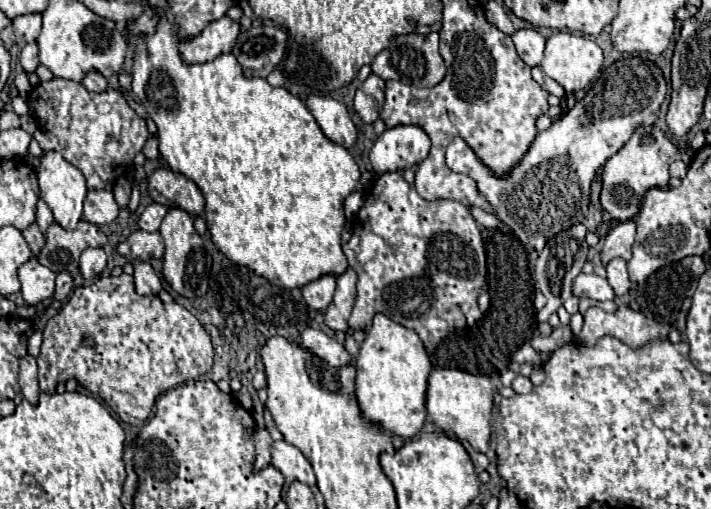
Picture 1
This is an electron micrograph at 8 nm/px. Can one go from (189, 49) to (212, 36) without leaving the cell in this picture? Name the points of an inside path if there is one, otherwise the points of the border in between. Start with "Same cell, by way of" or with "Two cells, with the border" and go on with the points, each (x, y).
Same cell, by way of (200, 41)

